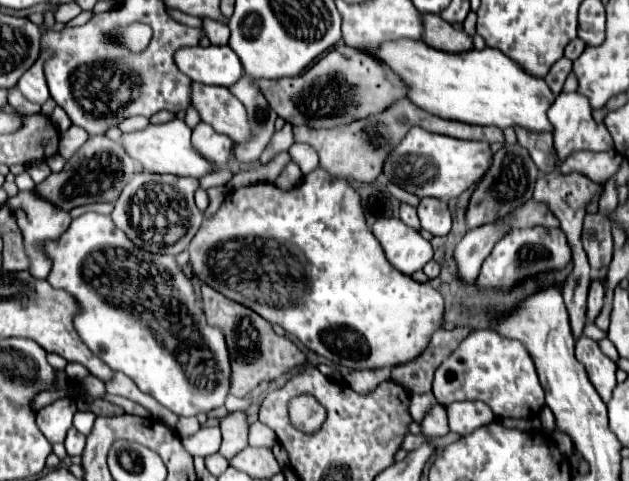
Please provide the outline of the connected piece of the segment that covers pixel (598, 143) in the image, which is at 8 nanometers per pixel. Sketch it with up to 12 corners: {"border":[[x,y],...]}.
{"border":[[577,92],[551,104],[559,164],[579,150],[613,150],[605,124]]}

